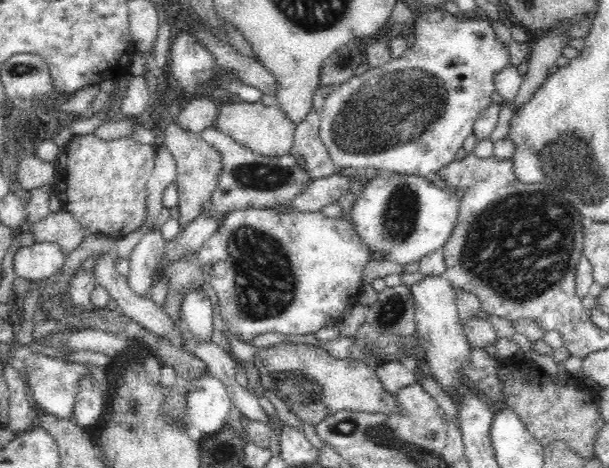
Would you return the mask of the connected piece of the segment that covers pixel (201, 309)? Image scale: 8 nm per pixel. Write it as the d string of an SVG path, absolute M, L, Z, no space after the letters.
M202 289L189 291L182 298L182 323L192 332L198 343L212 341L212 313L214 309L210 304L210 298Z

